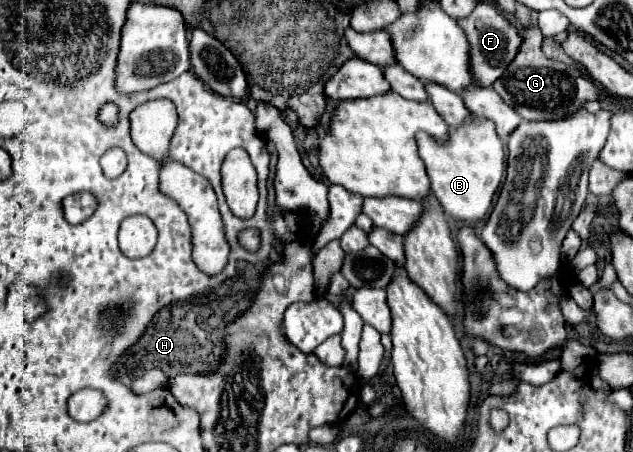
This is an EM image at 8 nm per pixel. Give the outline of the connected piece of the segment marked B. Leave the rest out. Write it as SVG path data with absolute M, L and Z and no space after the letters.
M474 118L466 130L452 128L448 142L434 142L434 138L418 134L418 148L430 178L432 194L444 208L446 216L468 224L482 220L492 208L494 194L506 172L504 144L496 134L494 124L486 122L486 118Z

